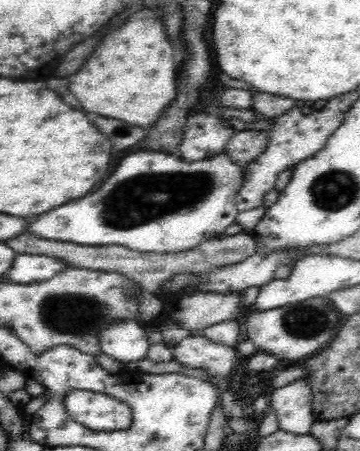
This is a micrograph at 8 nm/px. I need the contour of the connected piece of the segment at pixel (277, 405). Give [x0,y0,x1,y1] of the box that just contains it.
[270,377,316,435]

